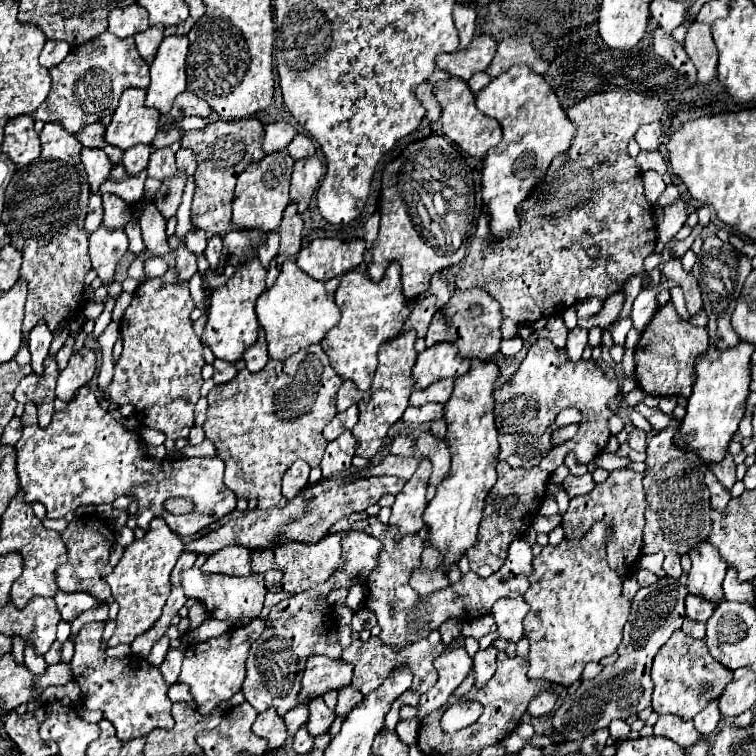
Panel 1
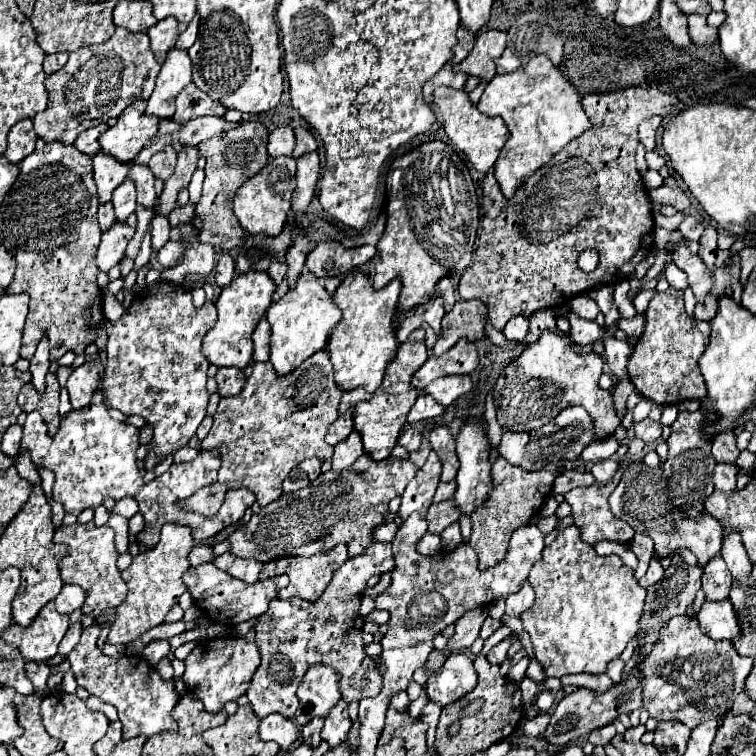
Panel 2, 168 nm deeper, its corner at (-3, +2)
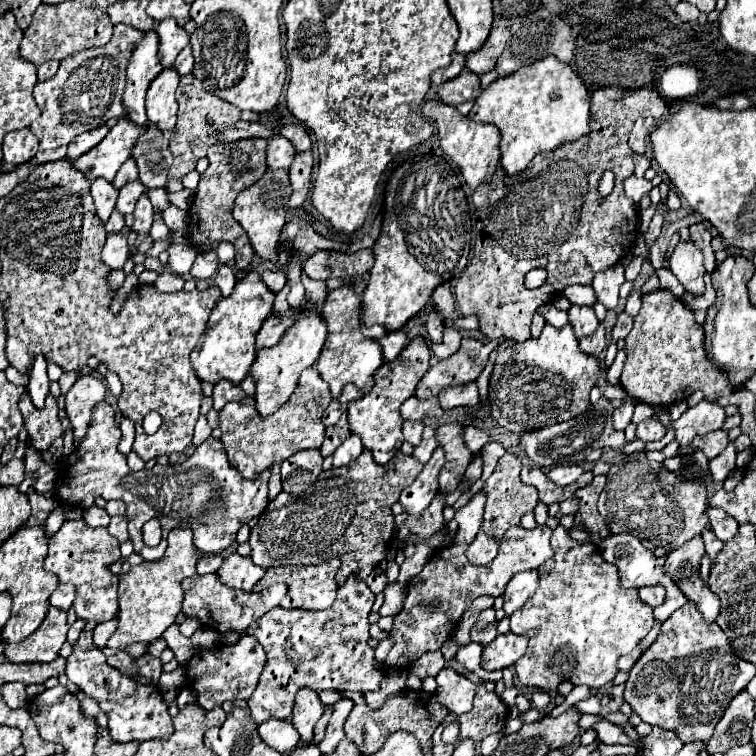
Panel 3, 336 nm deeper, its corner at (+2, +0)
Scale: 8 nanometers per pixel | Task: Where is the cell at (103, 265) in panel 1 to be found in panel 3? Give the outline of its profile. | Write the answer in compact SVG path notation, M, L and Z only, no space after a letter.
M123 228L119 234L109 234L107 242L101 250L101 260L109 268L123 268L127 256L129 256L129 246L127 246L127 236L129 228Z

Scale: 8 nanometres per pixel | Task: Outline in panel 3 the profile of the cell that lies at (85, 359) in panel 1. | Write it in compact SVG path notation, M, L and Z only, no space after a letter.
M79 376L71 390L65 394L65 412L73 426L75 440L85 436L85 430L91 420L91 410L105 398L105 384L93 376Z

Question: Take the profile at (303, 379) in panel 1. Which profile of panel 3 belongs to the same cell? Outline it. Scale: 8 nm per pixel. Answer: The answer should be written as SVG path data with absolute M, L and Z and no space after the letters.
M307 368L305 372L301 372L299 384L287 404L283 404L271 416L261 416L251 396L243 398L243 402L239 400L225 404L225 408L219 412L219 428L223 432L221 442L225 446L229 464L239 470L243 478L257 478L261 476L261 472L269 470L269 500L275 500L281 492L281 462L299 450L321 448L325 432L325 424L321 418L331 400L333 398L329 394L329 386L323 382L319 372L315 368Z

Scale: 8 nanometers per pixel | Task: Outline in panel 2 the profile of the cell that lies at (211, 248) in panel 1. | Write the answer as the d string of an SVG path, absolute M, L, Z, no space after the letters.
M226 252L218 258L218 266L216 266L216 284L220 288L228 286L234 278L234 258Z

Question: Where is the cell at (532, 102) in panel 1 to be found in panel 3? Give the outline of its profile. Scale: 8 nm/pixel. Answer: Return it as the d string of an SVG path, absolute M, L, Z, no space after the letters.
M547 56L507 78L491 82L475 100L469 118L499 128L501 166L507 176L513 176L525 170L539 152L549 152L589 134L589 106L589 90L573 68L559 62L555 56Z

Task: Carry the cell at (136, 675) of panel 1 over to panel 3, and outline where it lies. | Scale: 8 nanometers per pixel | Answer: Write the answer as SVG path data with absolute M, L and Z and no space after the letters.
M81 632L79 640L73 644L73 652L67 658L65 674L87 696L99 702L101 710L109 716L109 730L115 742L143 742L153 738L167 740L173 734L171 716L167 712L167 702L163 700L161 690L153 684L141 684L139 680L125 676L117 668L107 666L105 654L91 640L91 632Z

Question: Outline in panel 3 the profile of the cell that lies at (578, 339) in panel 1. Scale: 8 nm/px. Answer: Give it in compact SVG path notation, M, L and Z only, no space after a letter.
M571 306L567 310L567 316L569 316L569 324L573 326L573 332L579 340L585 336L591 336L599 326L599 320L597 320L593 308L589 308L589 306Z

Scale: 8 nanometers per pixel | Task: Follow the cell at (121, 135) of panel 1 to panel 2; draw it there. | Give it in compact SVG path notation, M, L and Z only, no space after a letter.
M146 102L128 106L118 116L118 122L100 136L100 152L116 158L122 164L134 160L134 156L158 130L158 118L148 116L144 110Z

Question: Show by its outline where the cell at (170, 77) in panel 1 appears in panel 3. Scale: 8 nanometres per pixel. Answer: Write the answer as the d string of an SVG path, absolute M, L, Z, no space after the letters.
M163 68L163 72L151 82L147 90L147 118L159 130L171 130L177 122L175 90L179 84L177 70Z

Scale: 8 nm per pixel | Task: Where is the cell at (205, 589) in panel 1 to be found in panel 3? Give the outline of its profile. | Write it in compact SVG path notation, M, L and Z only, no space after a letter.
M205 574L205 576L193 576L185 578L181 582L185 590L183 598L183 612L185 616L197 616L203 626L215 630L215 632L241 632L245 630L253 620L263 616L267 610L279 606L279 602L285 598L288 589L285 583L271 584L263 592L245 592L235 590L225 584L221 584L217 574Z

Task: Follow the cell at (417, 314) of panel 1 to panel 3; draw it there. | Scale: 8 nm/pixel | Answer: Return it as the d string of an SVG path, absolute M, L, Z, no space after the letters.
M435 310L429 312L429 318L425 322L427 326L427 332L429 332L429 338L431 342L441 342L441 334L443 334L443 320L437 316Z

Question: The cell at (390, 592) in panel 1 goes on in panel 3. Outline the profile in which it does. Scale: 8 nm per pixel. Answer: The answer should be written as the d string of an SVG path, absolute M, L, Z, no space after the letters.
M483 492L475 494L467 506L459 508L455 512L455 520L459 522L455 542L447 548L437 550L431 556L431 560L423 566L423 570L409 580L403 610L395 616L393 628L387 634L387 638L393 640L393 648L385 660L385 666L409 668L421 654L429 650L439 650L441 644L451 636L461 614L469 608L469 604L475 598L501 596L515 572L535 570L553 556L553 550L549 546L551 530L547 526L537 526L533 530L515 526L505 532L495 560L491 560L485 566L473 566L465 556L465 548L473 542L473 538L479 532L479 526L483 522L483 508L485 508Z

